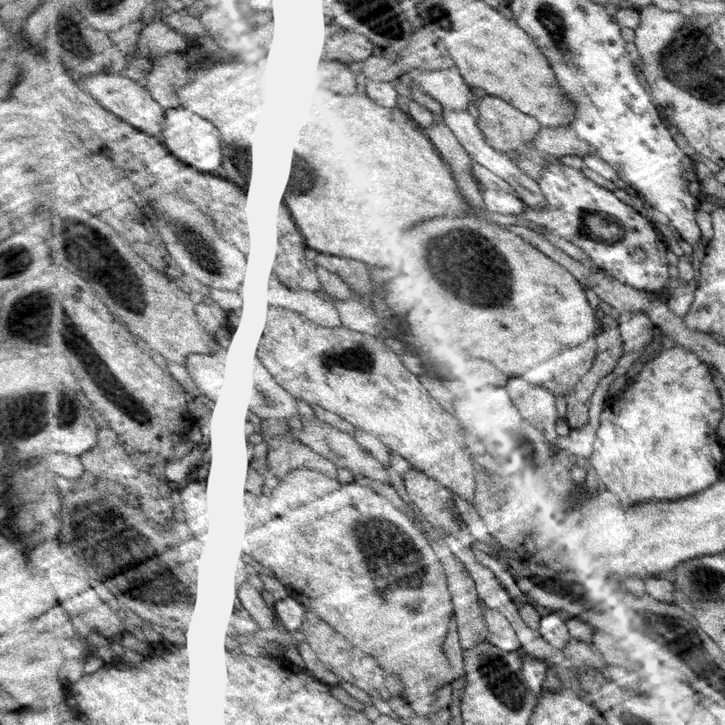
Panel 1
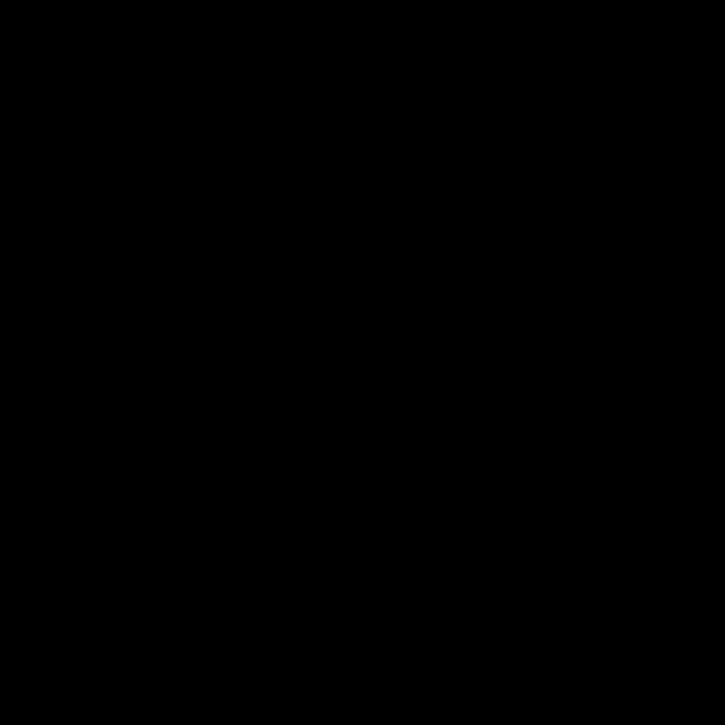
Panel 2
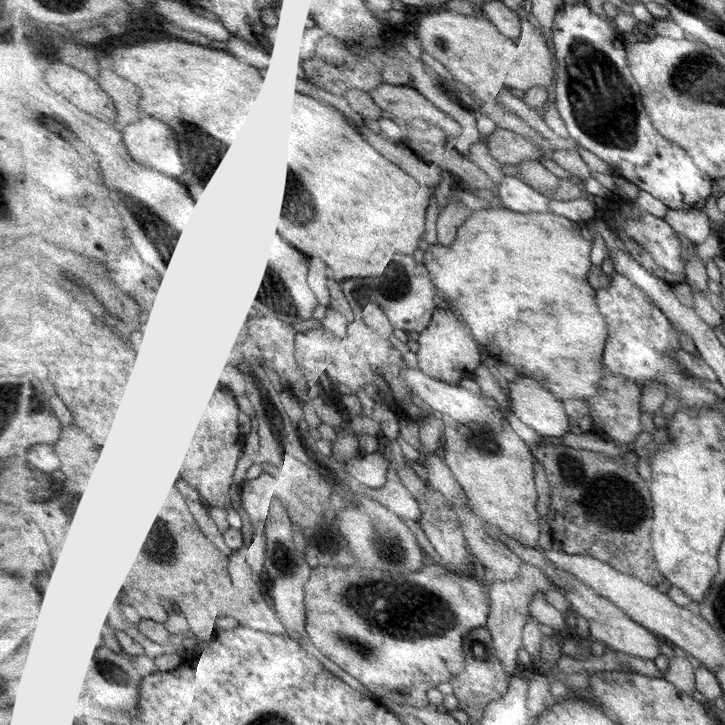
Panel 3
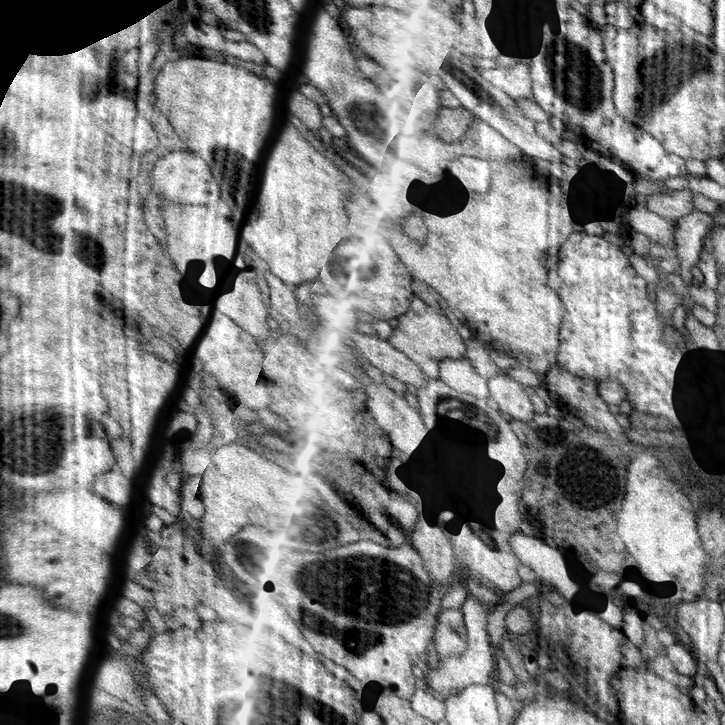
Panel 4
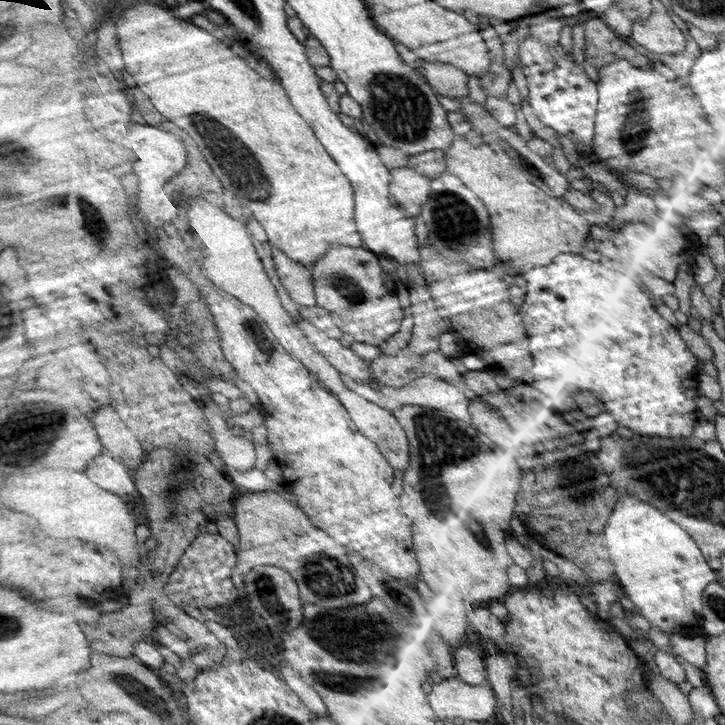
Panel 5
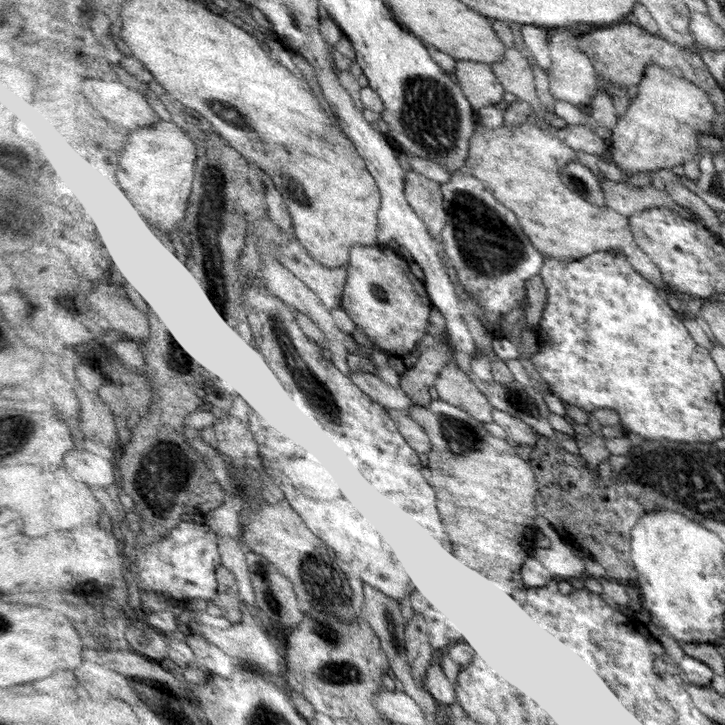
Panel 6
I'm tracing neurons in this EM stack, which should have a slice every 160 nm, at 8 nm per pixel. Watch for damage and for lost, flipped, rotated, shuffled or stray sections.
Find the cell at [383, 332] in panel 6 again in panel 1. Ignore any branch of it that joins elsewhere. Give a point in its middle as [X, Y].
[357, 274]

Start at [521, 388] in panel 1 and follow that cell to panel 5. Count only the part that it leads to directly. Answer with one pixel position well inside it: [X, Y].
[486, 418]

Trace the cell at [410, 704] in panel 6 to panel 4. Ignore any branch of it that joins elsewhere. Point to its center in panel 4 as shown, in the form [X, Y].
[456, 673]

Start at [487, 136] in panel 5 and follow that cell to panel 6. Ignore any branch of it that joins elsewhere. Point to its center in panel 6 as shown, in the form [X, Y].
[577, 177]

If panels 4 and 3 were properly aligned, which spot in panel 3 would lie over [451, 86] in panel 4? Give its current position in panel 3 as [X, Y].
[494, 111]

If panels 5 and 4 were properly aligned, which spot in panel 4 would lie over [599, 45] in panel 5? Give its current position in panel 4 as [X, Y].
[615, 24]

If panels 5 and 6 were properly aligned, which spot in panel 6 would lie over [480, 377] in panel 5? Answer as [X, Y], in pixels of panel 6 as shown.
[502, 375]

